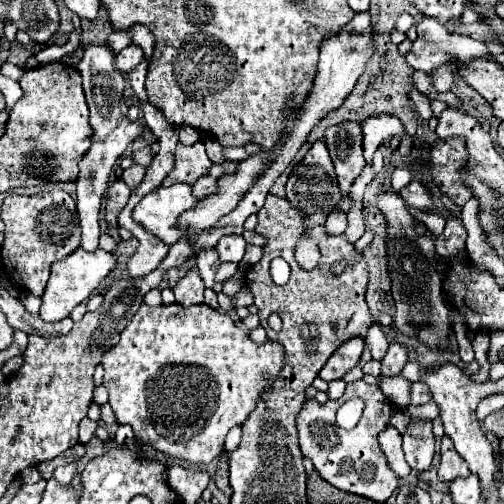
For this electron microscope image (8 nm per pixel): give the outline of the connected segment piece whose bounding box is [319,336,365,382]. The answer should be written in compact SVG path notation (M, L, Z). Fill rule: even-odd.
M353 336L349 338L349 342L341 344L337 348L337 352L333 352L333 356L327 360L327 364L323 366L323 370L319 372L319 376L327 382L331 380L339 380L345 372L349 372L353 366L357 366L361 352L363 352L363 338L361 336Z

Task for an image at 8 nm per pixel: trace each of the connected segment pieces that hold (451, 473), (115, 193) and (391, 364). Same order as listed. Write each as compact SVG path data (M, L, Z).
M443 436L441 440L441 462L439 462L439 480L443 482L453 482L459 476L469 476L471 470L465 464L465 460L461 460L461 456L457 454L457 450L453 448L453 442Z
M115 180L107 192L107 202L105 202L105 220L111 226L117 226L117 216L123 210L123 206L127 204L131 190L127 188L127 184L123 180Z
M391 342L387 348L387 354L381 360L381 374L383 376L397 376L405 364L407 364L407 348L403 348L397 342Z

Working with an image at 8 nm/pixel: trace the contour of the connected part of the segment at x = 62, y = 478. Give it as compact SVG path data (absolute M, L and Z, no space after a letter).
M73 464L59 466L59 468L55 468L55 472L53 472L53 478L55 478L59 484L69 484L73 476L75 476L75 466L73 466Z

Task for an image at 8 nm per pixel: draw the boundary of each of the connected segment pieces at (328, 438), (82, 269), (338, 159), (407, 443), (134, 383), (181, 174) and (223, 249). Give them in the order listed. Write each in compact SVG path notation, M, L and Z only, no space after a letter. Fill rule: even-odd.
M363 380L347 384L345 394L339 400L327 400L325 404L319 404L315 398L309 398L297 416L299 446L303 456L313 462L319 476L323 476L323 480L327 480L331 486L373 502L387 502L397 488L397 474L389 468L387 458L377 444L377 434L385 430L391 408L393 404L381 394L379 386L369 386ZM349 398L361 398L365 402L365 410L353 430L343 430L335 422L335 412Z
M77 248L75 252L71 252L67 258L53 262L51 264L51 276L45 288L45 294L41 296L43 304L41 304L41 312L39 316L45 322L57 322L63 320L71 314L71 310L81 304L83 300L87 300L93 290L101 284L101 280L117 266L117 254L113 252L105 252L101 248L97 248L95 252L87 252L83 248Z
M341 122L325 130L325 144L335 164L335 174L343 194L349 192L353 180L365 168L361 122Z
M411 418L403 434L403 452L413 470L423 472L431 466L435 454L435 436L431 432L429 420Z
M141 304L121 332L119 344L103 352L101 364L105 368L103 386L109 392L109 404L119 424L129 424L135 438L153 446L157 452L187 460L189 464L207 466L223 452L227 432L233 426L241 426L257 408L261 396L273 388L273 382L285 366L285 348L277 340L267 340L265 344L253 342L227 314L207 304L171 304L157 308Z
M197 142L193 146L181 146L177 144L175 150L175 168L169 172L169 176L163 180L165 186L171 186L175 182L187 182L195 184L195 180L211 168L211 160L207 158L205 144Z
M235 234L223 236L217 244L221 262L239 262L245 254L245 246L247 246L247 242L243 240L243 236L235 236Z

